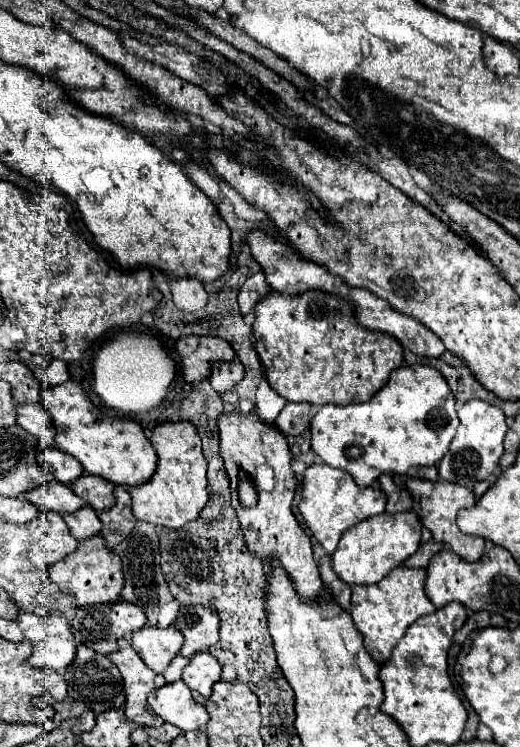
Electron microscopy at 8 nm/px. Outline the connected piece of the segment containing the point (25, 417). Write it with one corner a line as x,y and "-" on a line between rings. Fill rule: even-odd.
24,403
24,405
16,405
16,419
18,425
22,429
26,429
28,433
32,433
42,445
54,445
54,423
52,417
48,415
48,411
44,409
44,405
40,403

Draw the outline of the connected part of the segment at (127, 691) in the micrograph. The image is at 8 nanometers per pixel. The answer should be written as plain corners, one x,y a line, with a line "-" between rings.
122,639
118,643
118,651
110,653
108,657
112,663
120,669
124,679
124,695
126,705
124,713
130,721
142,725
142,727
160,727
164,721
152,713
152,709
146,703
146,695
156,689
154,687
154,671
148,669
148,665
134,653
128,639

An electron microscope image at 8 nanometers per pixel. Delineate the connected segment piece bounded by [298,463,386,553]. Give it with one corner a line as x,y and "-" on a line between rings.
314,463
304,473
302,501
298,503
298,511
306,527
312,531
314,539
328,553
334,553
344,531
348,531
360,521
384,513
384,505
386,505
386,495
380,487
358,487
356,481
346,471
334,469
326,463

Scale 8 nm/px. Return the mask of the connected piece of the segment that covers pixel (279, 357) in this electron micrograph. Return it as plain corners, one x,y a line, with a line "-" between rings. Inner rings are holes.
272,291
266,295
254,309
256,319
252,323
252,335
256,337
256,351
264,365
266,381
270,387
282,395
286,401
310,403
310,405
346,405
368,401
376,395
388,381
390,373
402,365
402,347
400,343
384,333
368,333
356,325
352,309
338,297
330,293
304,293
304,295
280,295

